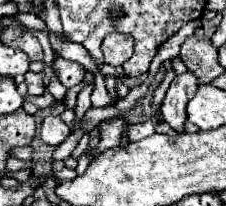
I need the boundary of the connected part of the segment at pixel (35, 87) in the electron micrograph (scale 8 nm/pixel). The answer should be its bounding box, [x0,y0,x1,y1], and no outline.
[24,71,46,95]

